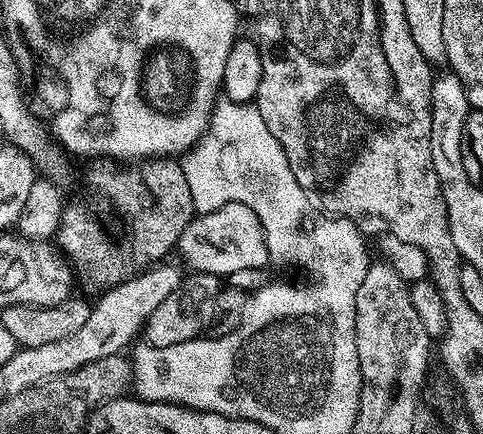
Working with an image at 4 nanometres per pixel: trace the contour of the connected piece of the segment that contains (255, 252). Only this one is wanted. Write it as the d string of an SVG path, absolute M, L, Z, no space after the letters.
M229 202L219 210L194 216L177 246L189 268L196 274L228 277L240 269L264 270L270 262L265 231L253 210L239 202Z

